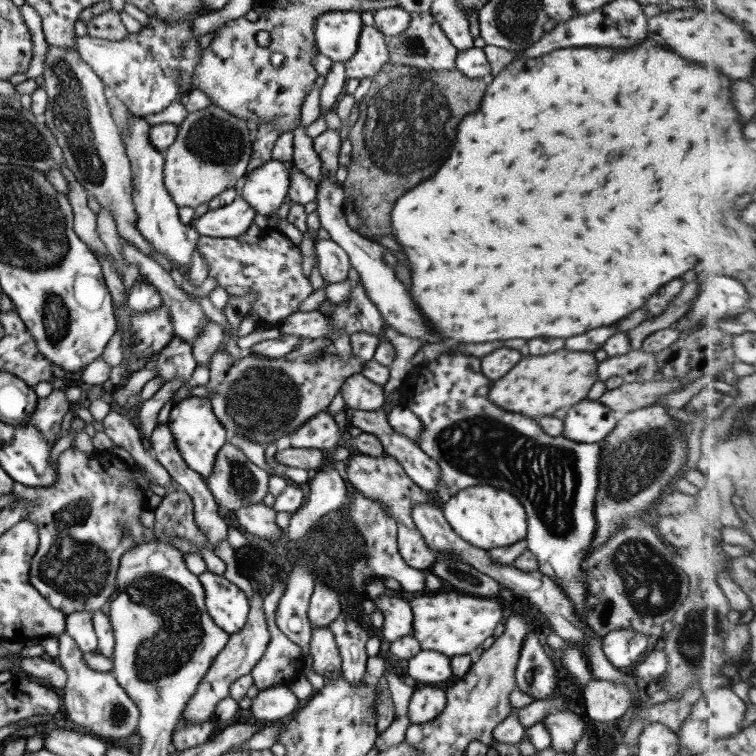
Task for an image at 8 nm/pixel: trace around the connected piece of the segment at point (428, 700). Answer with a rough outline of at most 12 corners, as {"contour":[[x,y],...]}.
{"contour":[[418,685],[408,700],[410,725],[434,720],[444,687]]}

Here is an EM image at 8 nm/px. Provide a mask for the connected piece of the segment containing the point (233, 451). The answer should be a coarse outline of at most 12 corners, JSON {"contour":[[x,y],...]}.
{"contour":[[226,442],[205,487],[219,513],[262,501],[267,468]]}

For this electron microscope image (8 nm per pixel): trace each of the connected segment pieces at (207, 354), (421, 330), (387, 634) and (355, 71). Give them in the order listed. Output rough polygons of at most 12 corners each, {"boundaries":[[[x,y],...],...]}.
{"boundaries":[[[207,319],[189,342],[196,366],[209,367],[217,346],[229,333]],[[320,174],[320,228],[346,252],[384,324],[429,343],[407,288],[383,260],[385,246],[346,224],[344,194]],[[386,592],[373,603],[383,616],[380,631],[391,644],[411,635],[405,600]],[[362,25],[343,64],[348,79],[372,77],[388,62],[384,37]]]}

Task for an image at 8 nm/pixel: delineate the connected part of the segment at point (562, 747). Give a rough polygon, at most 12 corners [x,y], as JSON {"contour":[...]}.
{"contour":[[549,712],[541,723],[557,753],[572,754],[583,735],[580,716]]}

